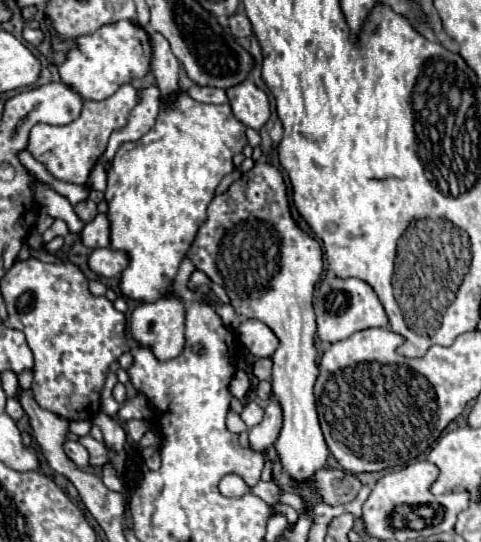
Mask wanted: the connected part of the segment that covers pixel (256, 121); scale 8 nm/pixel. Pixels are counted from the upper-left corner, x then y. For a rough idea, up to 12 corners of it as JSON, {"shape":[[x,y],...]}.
{"shape":[[252,81],[230,87],[234,117],[260,131],[268,97]]}

